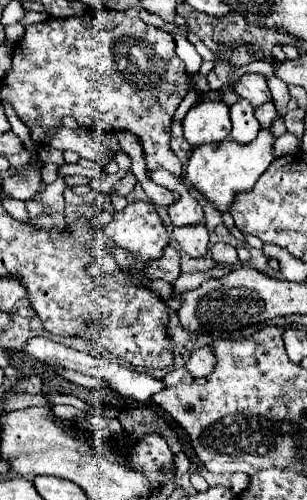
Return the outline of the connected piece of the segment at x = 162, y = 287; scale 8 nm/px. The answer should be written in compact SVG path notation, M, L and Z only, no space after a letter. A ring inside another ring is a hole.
M154 280L149 282L149 288L161 299L169 298L173 292L173 285L164 280Z

